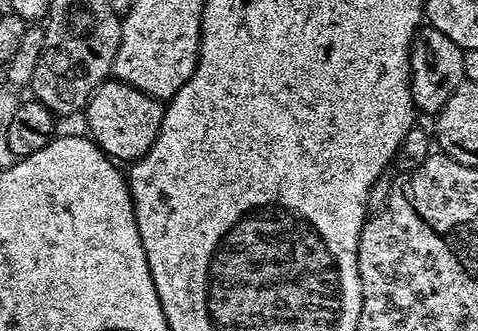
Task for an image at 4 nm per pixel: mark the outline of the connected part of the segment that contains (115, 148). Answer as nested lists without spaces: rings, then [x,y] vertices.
[[[109,79],[90,96],[84,109],[89,135],[95,144],[115,161],[137,162],[156,142],[162,129],[163,105],[154,97],[121,80]]]

